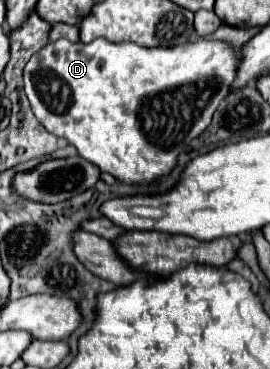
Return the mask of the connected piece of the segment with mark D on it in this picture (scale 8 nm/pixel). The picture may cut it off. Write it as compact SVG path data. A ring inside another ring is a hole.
M59 40L53 44L47 44L43 50L39 50L39 54L31 56L31 60L25 64L23 70L23 80L25 80L25 94L31 102L33 114L39 118L39 122L55 136L67 138L69 144L73 144L79 152L81 158L89 160L91 164L95 164L101 172L109 172L111 176L115 176L119 182L135 186L135 184L155 184L159 182L159 178L167 176L175 164L177 158L183 150L187 150L187 146L191 144L191 140L195 136L199 136L209 124L211 124L211 116L215 112L215 108L219 106L219 102L229 94L231 84L237 76L237 68L239 68L239 50L235 50L231 44L221 42L221 40L197 40L197 42L185 42L173 48L143 48L139 44L131 44L131 42L121 42L121 44L113 44L109 40L93 40L89 44L83 42L67 42L67 40Z

